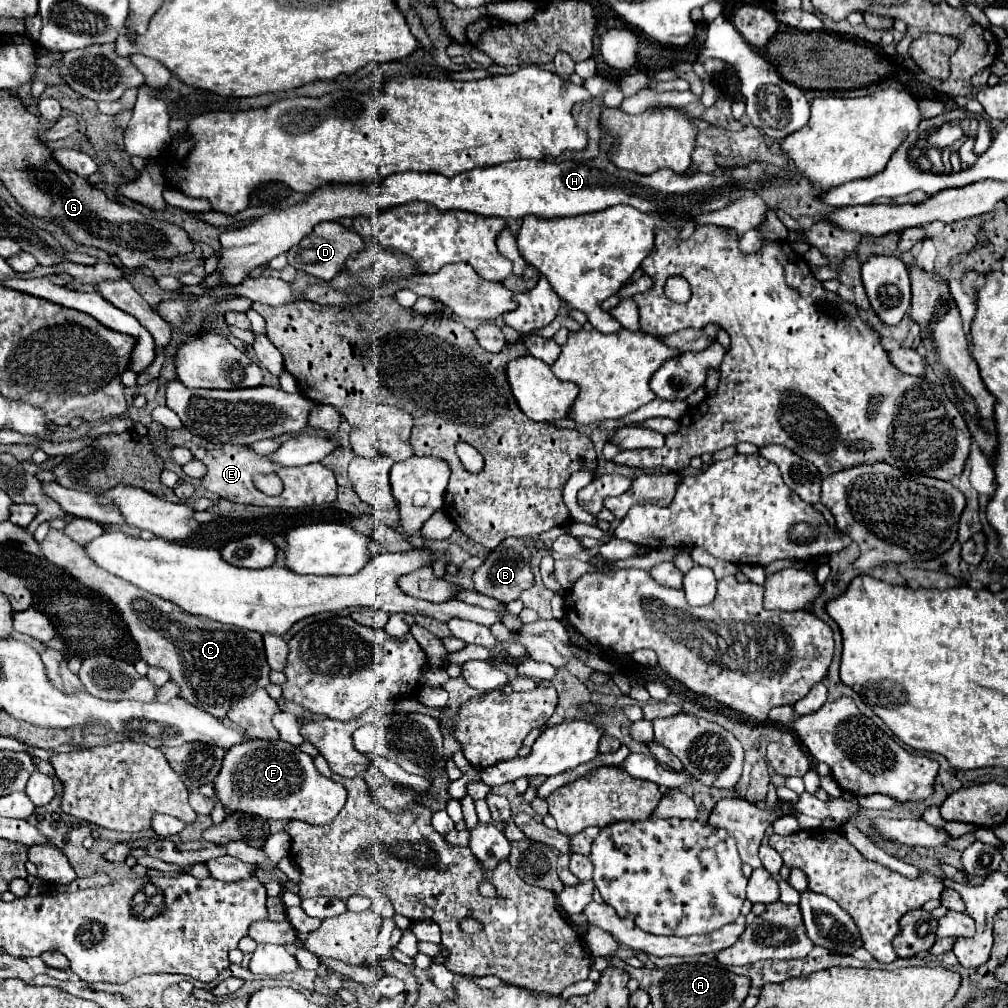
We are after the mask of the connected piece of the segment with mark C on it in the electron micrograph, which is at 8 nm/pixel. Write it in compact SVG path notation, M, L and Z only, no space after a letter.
M50 529L40 547L50 563L58 565L66 573L72 573L76 581L88 585L88 589L96 589L98 593L108 597L116 605L116 609L120 609L124 623L128 623L128 633L132 633L132 639L140 649L140 657L148 665L166 669L170 673L170 679L180 685L180 697L184 697L188 703L212 713L218 719L224 719L234 699L238 701L242 697L248 697L256 689L270 683L270 667L266 663L260 633L216 623L208 617L184 613L172 601L150 595L134 587L132 583L100 569L88 557L88 553L84 553L84 547L80 543L72 541L68 535L56 529Z

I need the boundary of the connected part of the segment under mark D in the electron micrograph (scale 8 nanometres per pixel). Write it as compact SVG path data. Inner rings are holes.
M320 223L308 237L304 237L304 241L288 251L288 263L298 271L306 271L314 277L330 281L346 267L346 259L362 249L366 249L366 241L356 231L346 229L340 223Z

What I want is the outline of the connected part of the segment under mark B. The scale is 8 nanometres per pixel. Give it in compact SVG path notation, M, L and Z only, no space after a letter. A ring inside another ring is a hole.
M554 527L552 531L542 533L538 537L522 537L522 539L510 537L506 541L502 541L496 549L488 551L482 567L476 569L476 573L472 577L476 591L482 593L482 595L488 595L488 597L494 597L502 603L510 603L510 601L518 599L524 589L530 589L534 585L534 573L532 573L532 567L530 567L532 551L548 549L558 539L558 535L562 535L562 533L566 533L564 527Z

